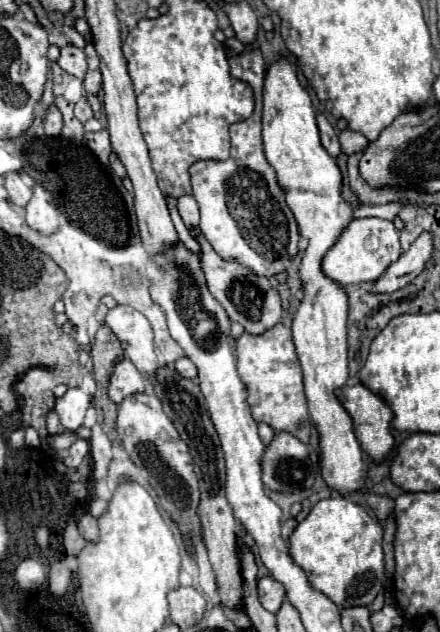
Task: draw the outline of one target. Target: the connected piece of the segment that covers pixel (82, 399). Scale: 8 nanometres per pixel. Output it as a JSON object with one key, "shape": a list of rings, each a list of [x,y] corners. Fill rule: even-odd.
{"shape":[[[68,388],[64,396],[56,398],[56,412],[66,430],[76,430],[82,426],[88,406],[90,396],[82,388]]]}

